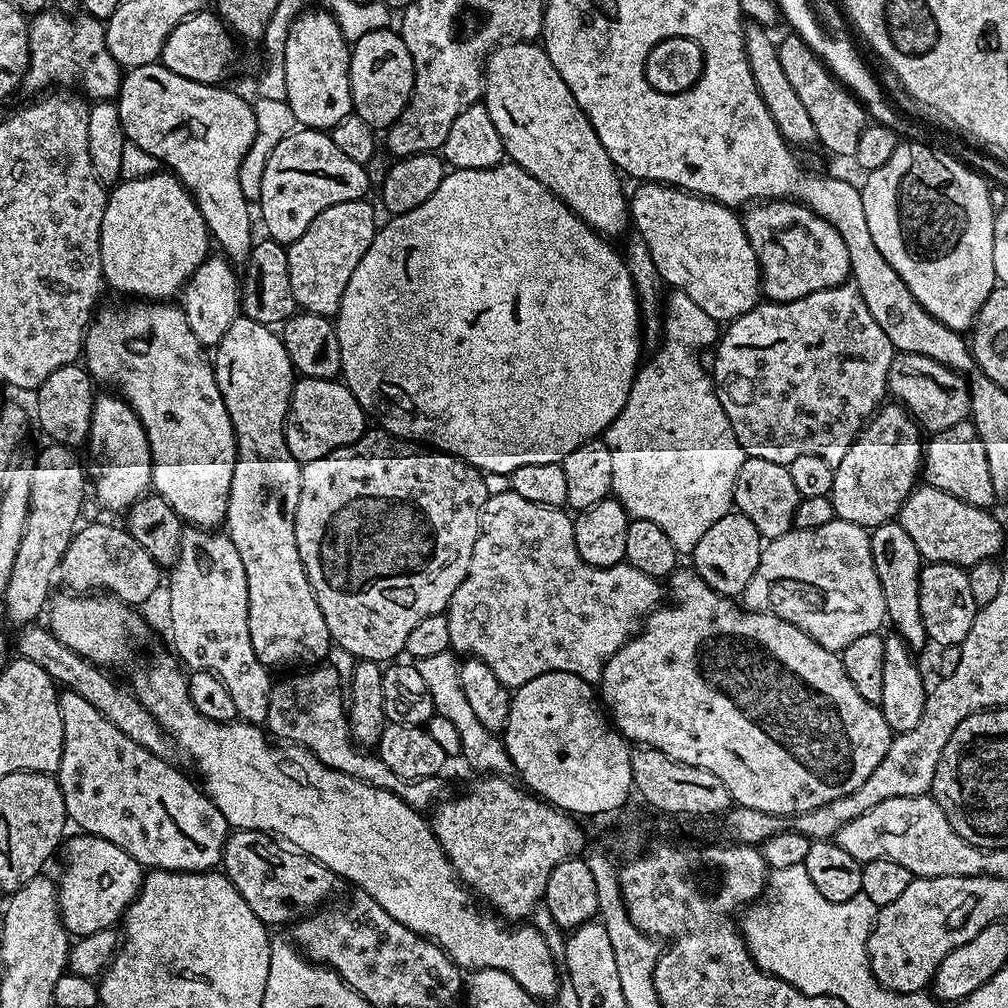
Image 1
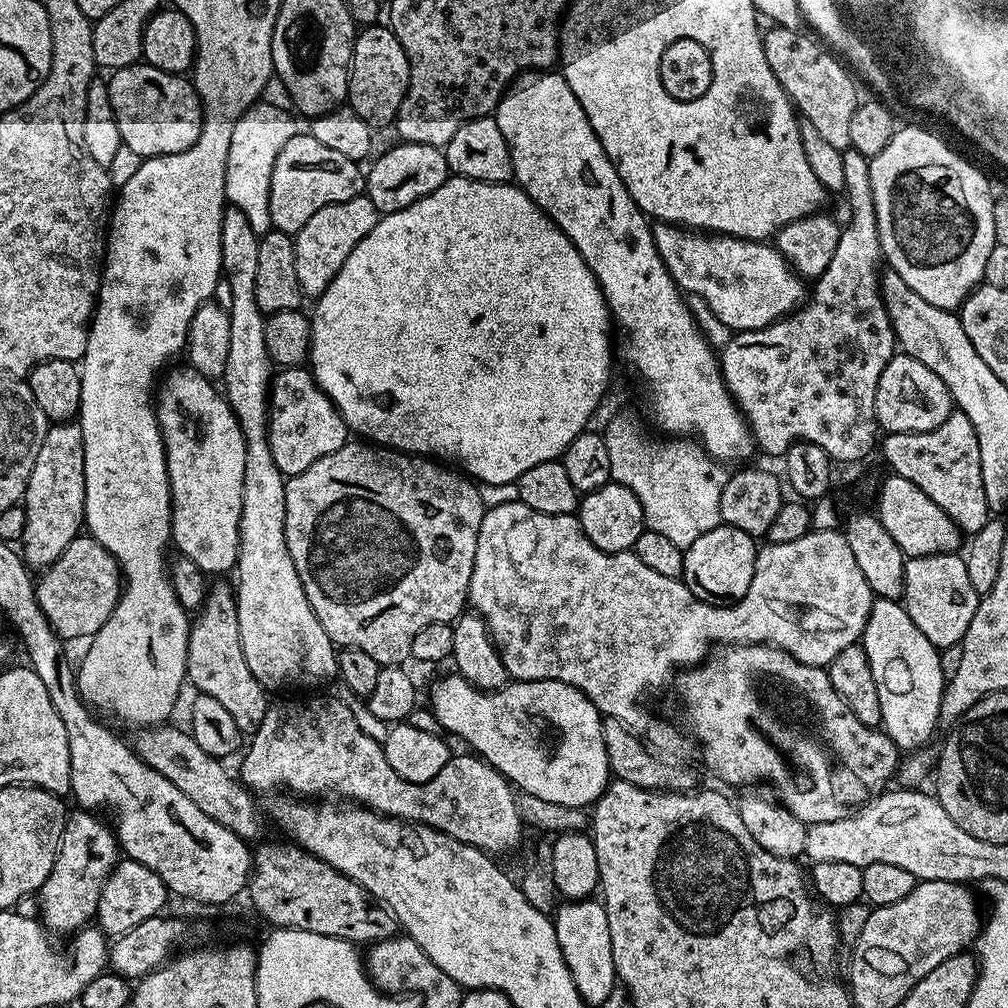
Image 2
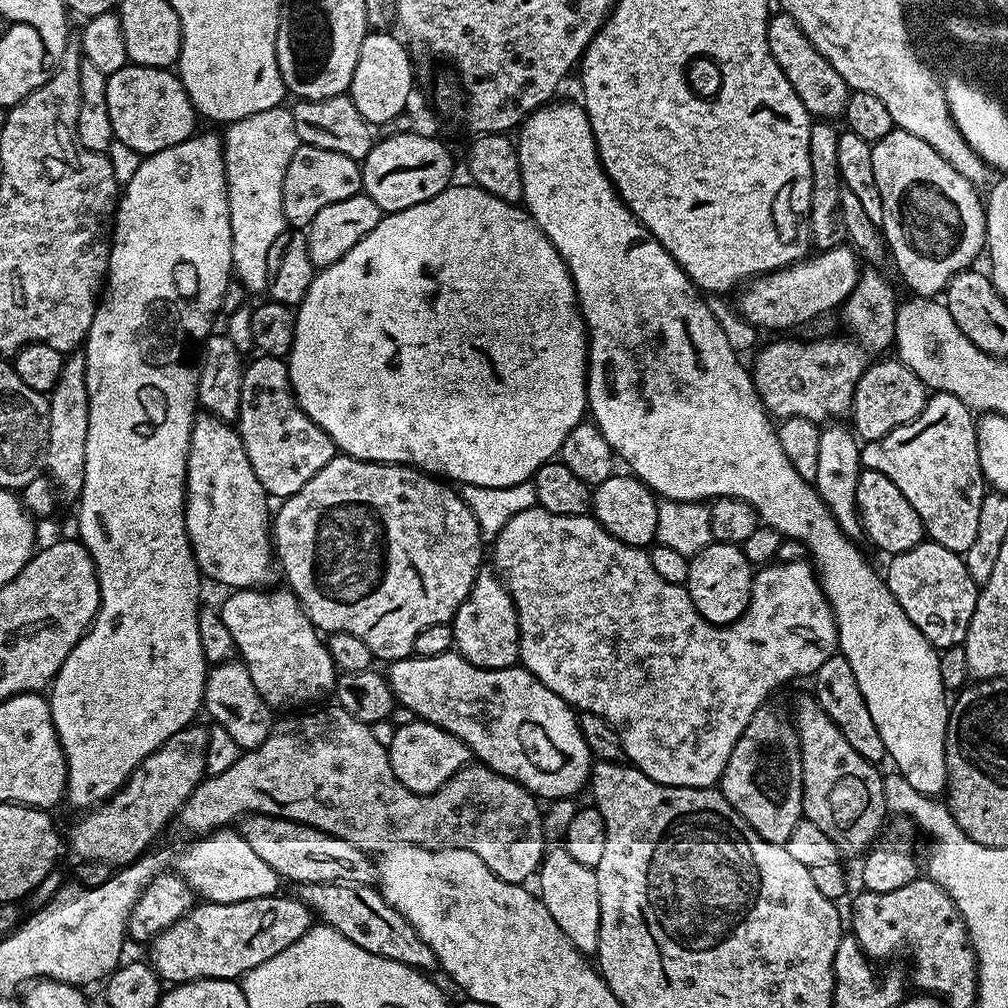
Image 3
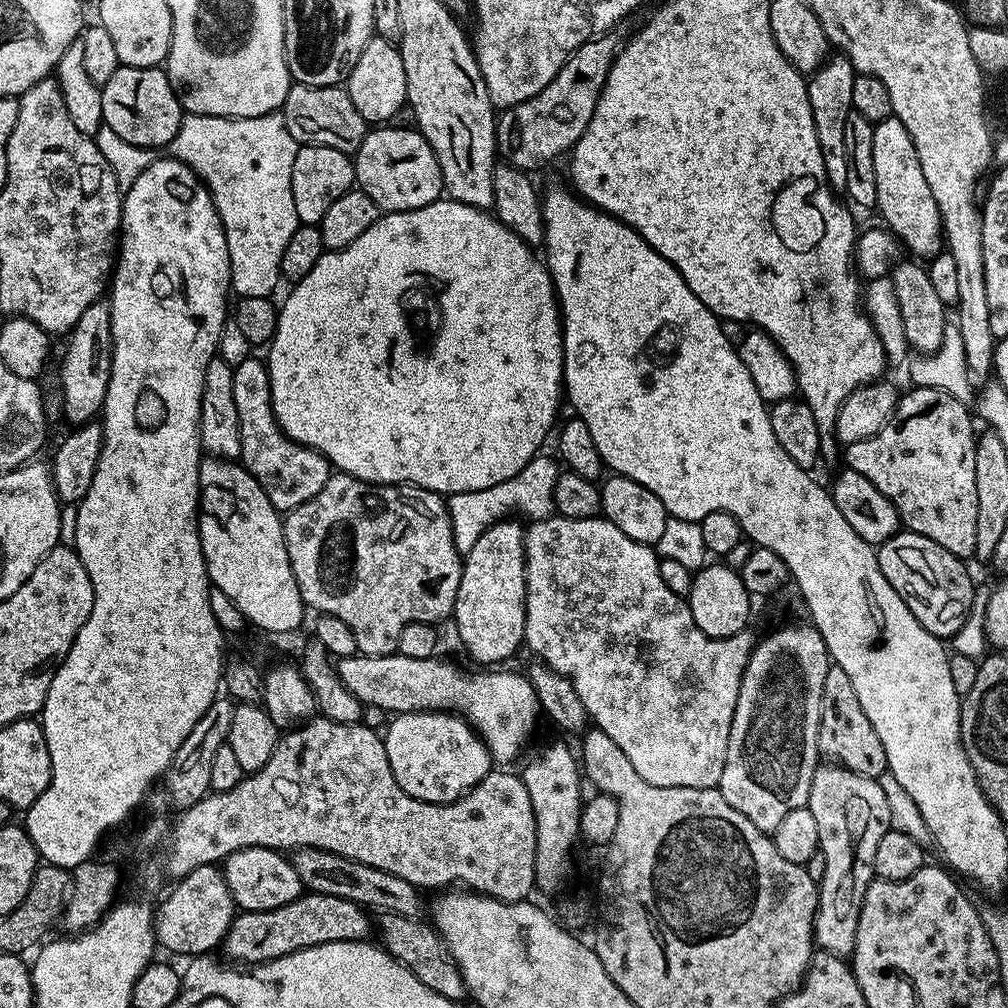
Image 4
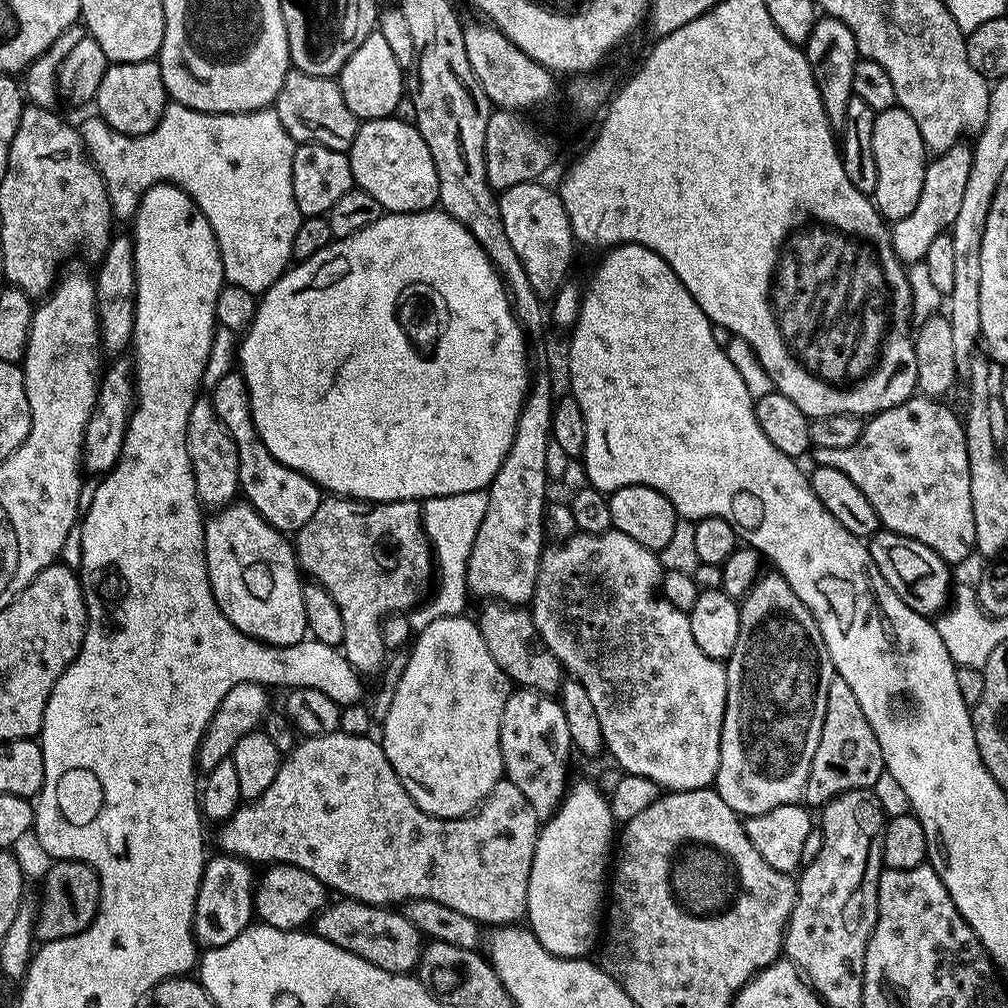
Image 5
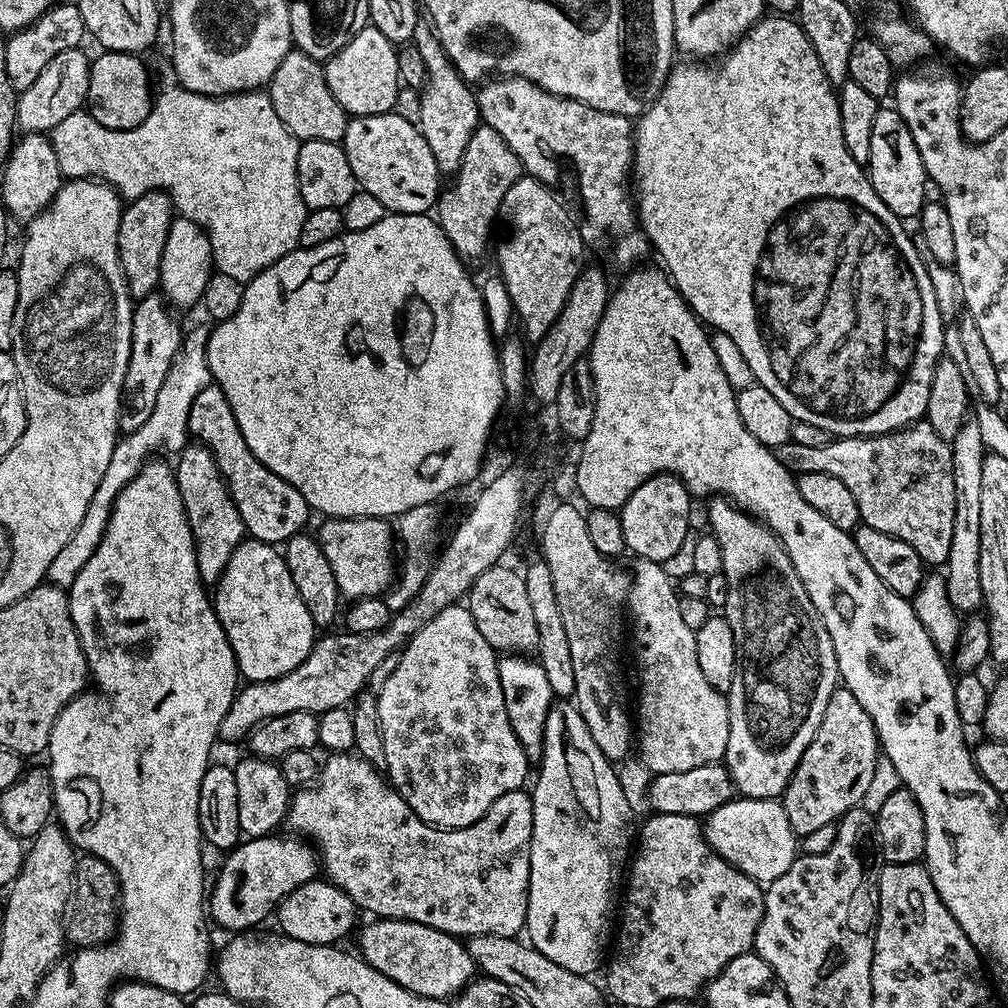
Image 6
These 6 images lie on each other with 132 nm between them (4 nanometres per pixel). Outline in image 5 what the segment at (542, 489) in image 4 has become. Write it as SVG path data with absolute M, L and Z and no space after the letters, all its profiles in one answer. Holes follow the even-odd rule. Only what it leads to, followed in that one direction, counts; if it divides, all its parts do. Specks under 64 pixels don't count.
M483 488L470 490L462 494L446 494L431 496L423 501L424 529L428 535L428 543L432 546L434 568L438 573L435 581L436 593L429 595L426 602L421 602L407 613L413 633L426 630L430 622L438 622L438 618L465 615L470 593L468 590L468 563L470 550L474 550L474 538L478 538L478 526L482 526L482 518L486 518L488 493Z

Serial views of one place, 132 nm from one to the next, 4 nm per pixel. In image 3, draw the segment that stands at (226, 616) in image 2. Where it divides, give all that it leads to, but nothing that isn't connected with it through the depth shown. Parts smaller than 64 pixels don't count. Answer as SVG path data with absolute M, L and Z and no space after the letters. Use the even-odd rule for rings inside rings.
M231 658L223 664L209 667L208 677L204 680L203 711L213 716L215 727L224 728L234 742L238 742L241 750L257 748L266 742L272 732L274 723L273 709L258 694L258 686L254 686L254 678L250 678L250 670L243 660Z

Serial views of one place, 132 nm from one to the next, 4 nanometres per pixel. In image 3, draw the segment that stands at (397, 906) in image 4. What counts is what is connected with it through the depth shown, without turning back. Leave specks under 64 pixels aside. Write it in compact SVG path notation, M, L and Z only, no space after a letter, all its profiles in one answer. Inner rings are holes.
M249 814L239 821L238 831L240 836L246 838L246 842L253 848L254 854L258 854L258 858L262 858L262 862L266 862L266 866L270 866L270 870L274 870L281 881L288 882L288 880L293 880L293 885L296 886L301 884L357 884L358 886L372 886L377 883L376 864L369 853L362 852L350 842L346 842L337 836L326 834L309 824L294 822L293 820L278 818L277 816Z

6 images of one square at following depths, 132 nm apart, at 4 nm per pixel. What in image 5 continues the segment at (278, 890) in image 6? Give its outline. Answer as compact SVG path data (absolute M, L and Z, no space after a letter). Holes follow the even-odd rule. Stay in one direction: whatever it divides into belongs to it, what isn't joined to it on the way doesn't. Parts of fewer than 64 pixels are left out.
M216 854L213 860L211 857L205 863L192 919L192 933L196 935L197 945L205 949L226 946L226 942L234 942L234 938L253 923L257 877L254 872L252 876L252 871L254 868L249 861L227 854Z

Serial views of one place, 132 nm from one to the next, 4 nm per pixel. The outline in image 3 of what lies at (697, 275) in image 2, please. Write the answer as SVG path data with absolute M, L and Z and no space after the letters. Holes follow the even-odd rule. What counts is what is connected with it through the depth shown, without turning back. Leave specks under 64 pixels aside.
M847 243L815 254L817 256L809 255L787 268L775 268L772 272L763 272L747 281L739 289L740 297L734 300L740 315L758 330L769 328L776 332L772 334L784 334L787 328L796 328L799 324L811 325L825 313L839 309L860 281L861 257Z

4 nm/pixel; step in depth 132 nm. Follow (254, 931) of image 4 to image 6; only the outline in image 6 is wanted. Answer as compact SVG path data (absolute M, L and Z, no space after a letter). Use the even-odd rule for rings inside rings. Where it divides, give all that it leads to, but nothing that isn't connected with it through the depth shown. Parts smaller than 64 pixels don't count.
M372 918L369 921L364 929L359 929L359 955L371 968L398 982L398 986L419 996L448 1002L459 996L477 975L478 969L463 939L413 920Z

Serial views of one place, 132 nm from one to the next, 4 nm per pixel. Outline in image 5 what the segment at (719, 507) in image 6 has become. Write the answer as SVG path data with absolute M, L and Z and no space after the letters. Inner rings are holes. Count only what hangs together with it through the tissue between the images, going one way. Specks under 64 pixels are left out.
M775 570L769 573L769 576L761 575L751 591L739 601L738 642L734 642L732 655L726 661L728 689L720 739L720 765L714 787L722 802L744 818L797 803L803 797L810 778L810 762L814 762L814 750L818 750L818 738L822 738L826 690L830 690L834 675L832 659L818 630L818 622L814 622L802 598L790 590L790 582Z

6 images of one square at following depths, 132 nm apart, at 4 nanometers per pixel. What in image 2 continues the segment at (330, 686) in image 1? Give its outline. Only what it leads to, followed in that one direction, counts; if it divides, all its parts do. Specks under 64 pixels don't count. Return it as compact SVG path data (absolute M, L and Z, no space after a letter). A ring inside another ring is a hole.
M304 694L301 700L280 700L269 703L266 714L262 718L262 722L251 733L249 742L246 744L246 751L243 753L244 761L240 764L240 772L238 771L238 779L245 788L253 793L272 792L279 793L283 790L288 794L295 794L300 798L336 798L339 797L344 802L355 802L363 807L371 808L373 812L381 812L383 816L390 816L398 820L407 820L414 824L424 824L428 828L436 828L439 832L445 832L447 836L452 836L458 842L463 844L473 844L475 848L481 848L482 851L489 854L497 854L496 852L512 852L520 844L520 839L524 836L526 825L521 820L516 805L517 793L514 791L513 785L508 783L506 777L494 766L490 766L485 760L480 759L475 754L467 754L468 756L449 755L446 766L442 766L442 770L434 778L430 778L421 784L412 784L409 780L403 780L396 771L390 766L390 762L386 762L386 754L384 753L384 745L377 738L368 738L366 734L358 728L358 723L354 722L354 715L347 709L342 702L336 700L335 695L328 696L312 696L316 694Z

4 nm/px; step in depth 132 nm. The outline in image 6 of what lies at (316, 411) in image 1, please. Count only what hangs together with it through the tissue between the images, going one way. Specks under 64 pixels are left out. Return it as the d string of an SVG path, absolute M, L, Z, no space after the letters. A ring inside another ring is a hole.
M215 382L208 384L206 390L201 390L198 398L194 398L194 406L190 406L188 430L199 443L212 451L218 470L228 483L234 506L238 506L238 514L242 514L245 533L251 539L280 546L291 536L299 536L305 531L304 523L310 517L306 498L302 498L290 482L278 478L274 470L262 466L262 462L254 458L250 446L246 446L246 438L242 438L242 430L238 430L238 422L230 410L226 394Z

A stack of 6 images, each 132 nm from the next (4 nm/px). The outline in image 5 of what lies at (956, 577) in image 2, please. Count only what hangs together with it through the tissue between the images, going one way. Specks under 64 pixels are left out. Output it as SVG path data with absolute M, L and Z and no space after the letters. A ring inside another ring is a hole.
M881 530L871 537L868 553L874 558L886 582L890 582L894 594L898 594L898 598L902 598L910 610L929 618L944 611L954 588L952 576L948 573L951 572L950 566L938 553L930 550L930 546L914 538L900 536L897 532Z

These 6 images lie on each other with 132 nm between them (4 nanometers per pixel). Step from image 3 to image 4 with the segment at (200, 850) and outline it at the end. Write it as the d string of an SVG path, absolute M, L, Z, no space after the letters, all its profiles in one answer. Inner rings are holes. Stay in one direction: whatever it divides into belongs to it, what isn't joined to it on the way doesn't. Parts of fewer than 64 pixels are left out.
M274 848L238 850L224 859L222 871L237 909L245 912L261 912L286 906L286 902L294 902L305 891L291 859L283 851Z

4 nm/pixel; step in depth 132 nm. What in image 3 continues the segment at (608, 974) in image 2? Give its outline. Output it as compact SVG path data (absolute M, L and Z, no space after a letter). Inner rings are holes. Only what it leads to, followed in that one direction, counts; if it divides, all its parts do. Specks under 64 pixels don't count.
M552 846L544 853L538 869L538 895L541 902L550 910L550 918L558 922L558 930L570 938L579 952L594 954L598 950L598 930L602 918L602 906L598 906L598 878L595 868L582 866L570 858L562 846Z

